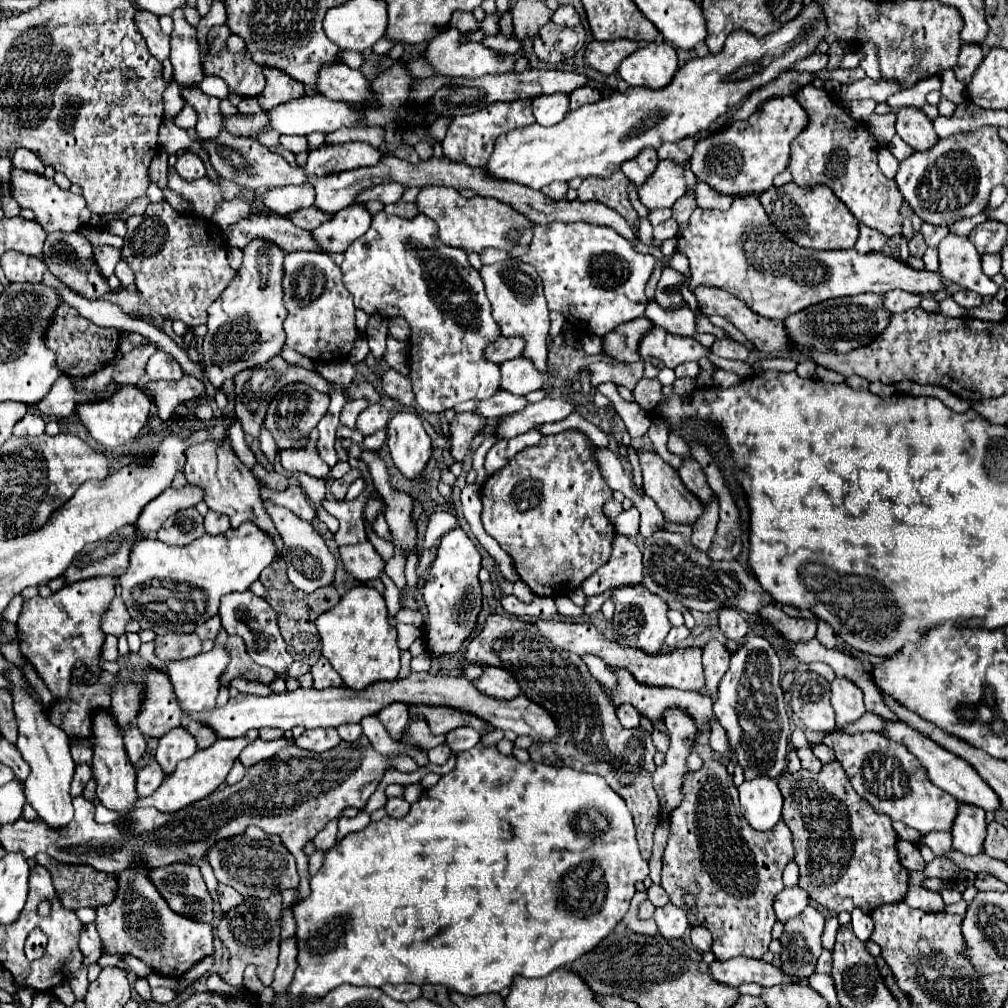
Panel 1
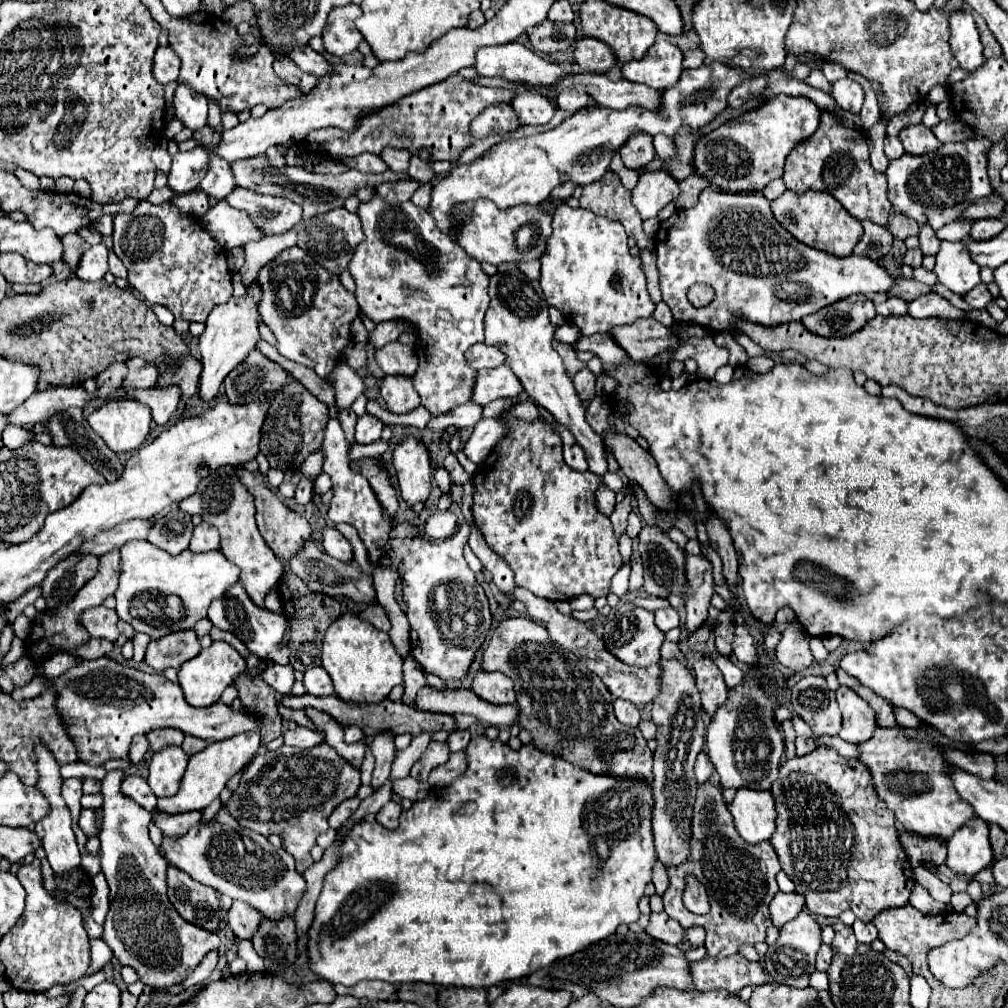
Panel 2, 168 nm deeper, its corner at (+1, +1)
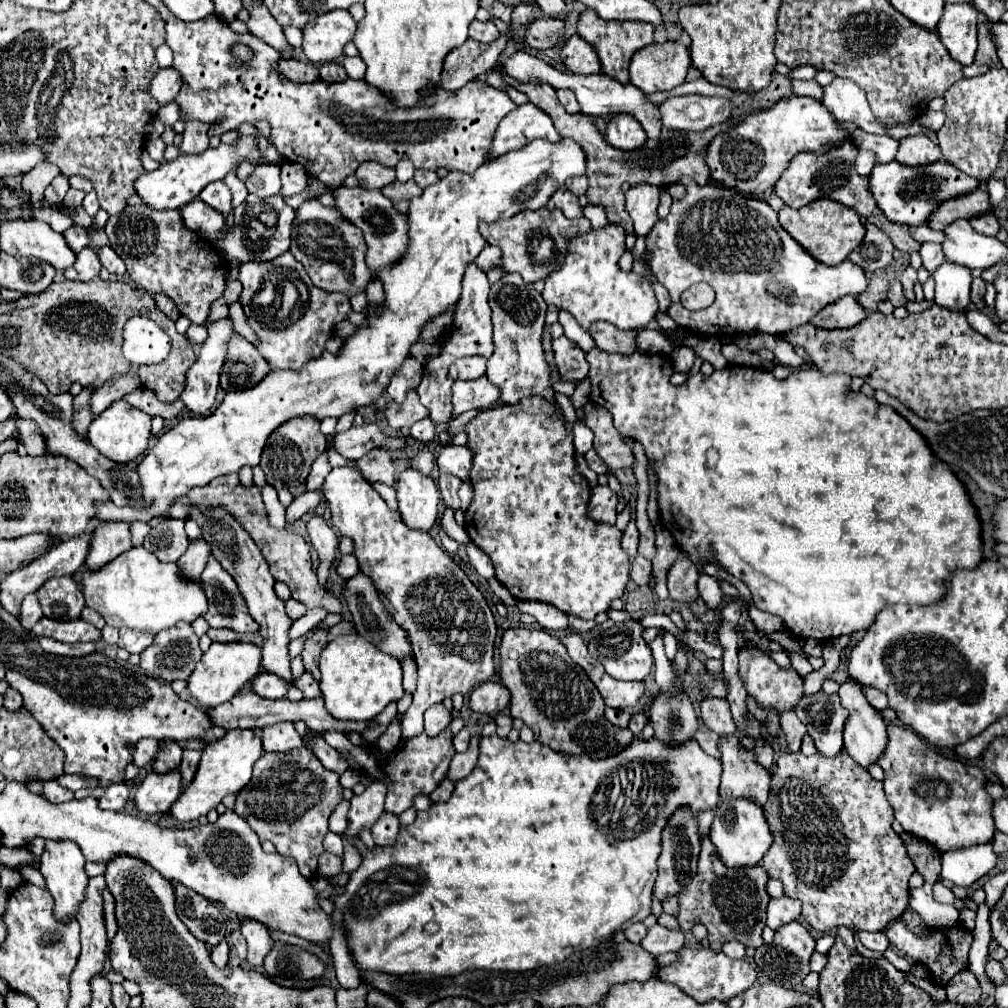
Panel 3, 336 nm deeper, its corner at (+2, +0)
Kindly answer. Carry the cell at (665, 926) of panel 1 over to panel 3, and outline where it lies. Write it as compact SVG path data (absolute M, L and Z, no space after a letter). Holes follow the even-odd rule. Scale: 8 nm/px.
M654 924L652 928L648 928L648 934L640 944L644 950L660 956L670 950L680 950L684 944L684 934L680 930L668 930L660 924Z

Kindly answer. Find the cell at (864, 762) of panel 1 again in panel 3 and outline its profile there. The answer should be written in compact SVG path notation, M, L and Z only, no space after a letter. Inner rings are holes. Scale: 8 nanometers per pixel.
M888 724L888 746L880 754L878 764L884 770L884 790L886 790L888 802L894 808L894 818L902 824L906 832L934 844L940 852L948 852L954 848L964 848L964 846L982 844L982 842L992 840L994 830L996 830L994 820L992 820L992 798L984 790L986 776L982 774L980 768L962 764L958 760L950 760L948 756L930 748L922 736L898 724ZM940 784L946 784L948 788L946 798L938 798L936 794Z

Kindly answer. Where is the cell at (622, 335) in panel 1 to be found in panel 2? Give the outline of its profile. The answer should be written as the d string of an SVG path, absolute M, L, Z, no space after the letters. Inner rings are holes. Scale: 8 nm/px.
M581 335L575 343L577 351L593 351L603 363L625 363L625 359L629 359L629 355L625 355L625 351L621 351L621 347L617 347L617 343L613 343L611 335L591 335L585 337Z

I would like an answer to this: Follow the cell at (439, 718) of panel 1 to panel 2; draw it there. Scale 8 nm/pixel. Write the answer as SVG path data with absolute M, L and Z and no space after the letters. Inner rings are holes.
M287 695L281 699L281 705L287 707L287 709L317 709L321 713L327 713L331 715L343 729L345 727L359 727L365 737L375 737L379 733L391 733L391 735L399 735L399 733L411 733L413 737L423 733L423 731L455 731L455 723L453 723L453 717L451 715L443 715L443 713L429 713L429 711L421 711L421 709L415 709L415 707L409 707L405 703L393 703L393 701L387 701L385 703L377 703L377 707L349 707L349 703L341 703L335 695L329 695L329 697L313 697L313 695L301 695L301 697L293 697L293 695Z

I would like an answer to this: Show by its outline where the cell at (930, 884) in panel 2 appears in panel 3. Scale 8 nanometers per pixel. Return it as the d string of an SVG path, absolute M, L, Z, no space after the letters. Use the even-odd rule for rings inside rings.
M940 880L934 884L934 898L938 900L938 902L952 902L954 900L954 894L952 894L952 890L948 890Z

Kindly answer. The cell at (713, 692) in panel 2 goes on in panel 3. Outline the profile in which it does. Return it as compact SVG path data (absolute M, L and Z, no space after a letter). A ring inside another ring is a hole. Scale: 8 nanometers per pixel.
M704 696L700 702L700 710L702 710L702 722L708 730L712 730L716 734L734 734L736 732L736 724L732 720L726 698Z

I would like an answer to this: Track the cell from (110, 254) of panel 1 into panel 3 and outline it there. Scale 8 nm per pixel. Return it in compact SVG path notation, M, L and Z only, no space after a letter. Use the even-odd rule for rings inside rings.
M84 248L78 256L76 256L76 262L72 264L72 268L68 268L64 272L64 276L68 280L80 280L80 282L88 282L92 278L96 278L100 274L100 258L98 254L92 250L92 248Z

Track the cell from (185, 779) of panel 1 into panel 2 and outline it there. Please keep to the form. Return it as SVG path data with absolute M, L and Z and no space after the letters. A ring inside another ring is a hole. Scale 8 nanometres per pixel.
M245 731L245 733L237 733L229 739L217 741L213 745L207 745L203 751L199 751L197 755L193 755L189 759L187 771L181 781L181 791L173 799L159 799L157 809L165 811L165 813L203 811L205 807L211 805L213 799L219 797L225 783L253 759L253 755L259 749L259 743L261 743L261 735L257 735L257 731Z

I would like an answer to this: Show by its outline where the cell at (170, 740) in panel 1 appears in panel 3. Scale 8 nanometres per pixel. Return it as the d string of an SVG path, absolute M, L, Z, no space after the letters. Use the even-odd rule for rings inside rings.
M152 770L136 790L134 804L138 810L146 814L168 812L174 800L180 796L180 792L182 792L182 776L178 770L166 774L158 774Z

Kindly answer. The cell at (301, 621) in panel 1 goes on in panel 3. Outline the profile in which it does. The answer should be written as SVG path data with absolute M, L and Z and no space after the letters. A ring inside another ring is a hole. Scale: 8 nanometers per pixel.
M324 628L324 636L310 636L304 642L304 650L302 650L302 662L304 668L316 678L320 680L320 670L318 670L318 660L320 660L320 652L324 650L324 646L328 644L328 628Z

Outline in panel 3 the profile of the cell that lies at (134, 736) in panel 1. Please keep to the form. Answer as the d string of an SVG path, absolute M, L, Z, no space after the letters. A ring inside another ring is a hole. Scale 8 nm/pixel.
M144 738L136 744L136 750L134 750L134 764L136 766L146 766L154 760L156 756L156 748L158 748L158 742L152 740L152 738Z

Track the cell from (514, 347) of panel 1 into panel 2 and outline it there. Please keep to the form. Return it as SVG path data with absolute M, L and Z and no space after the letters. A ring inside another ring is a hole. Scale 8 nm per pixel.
M483 343L473 345L467 353L465 353L465 361L471 369L479 371L485 367L499 367L505 363L505 355L501 355L501 351L497 351L495 347L485 347Z

